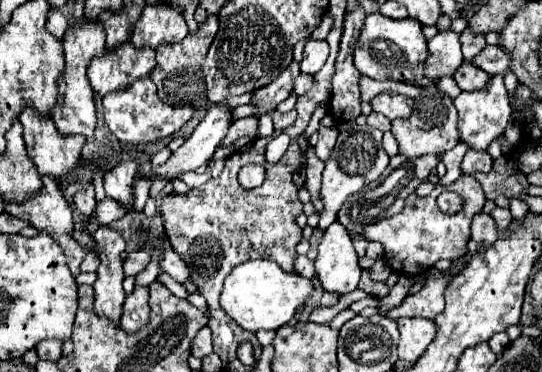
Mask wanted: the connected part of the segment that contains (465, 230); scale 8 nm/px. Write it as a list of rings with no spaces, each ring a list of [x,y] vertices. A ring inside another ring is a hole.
[[[464,175],[464,177],[460,177],[458,183],[452,183],[450,189],[458,191],[462,197],[468,197],[468,205],[464,205],[464,209],[458,211],[456,215],[444,215],[438,209],[436,197],[448,187],[436,185],[434,191],[428,197],[418,197],[418,195],[412,193],[406,199],[406,205],[404,205],[402,213],[398,213],[394,217],[388,217],[388,219],[380,219],[378,223],[370,223],[370,225],[364,227],[362,235],[368,235],[370,241],[380,241],[384,245],[384,249],[386,249],[384,259],[396,273],[404,273],[404,275],[412,275],[412,277],[422,275],[436,261],[440,261],[440,259],[456,261],[456,259],[460,259],[460,255],[466,253],[466,247],[468,247],[468,241],[470,241],[472,217],[482,211],[486,197],[484,197],[482,185],[474,177]],[[458,183],[464,183],[464,185],[458,187]]]

